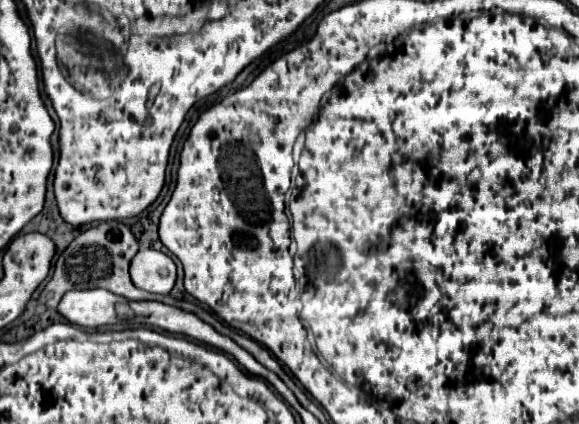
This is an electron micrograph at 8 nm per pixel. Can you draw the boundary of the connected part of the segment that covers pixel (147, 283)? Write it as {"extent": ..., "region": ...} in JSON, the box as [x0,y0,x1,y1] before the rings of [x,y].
{"extent":[130,250,176,294],"region":[[[140,250],[130,264],[132,282],[152,294],[170,294],[176,284],[174,260],[158,250]]]}

